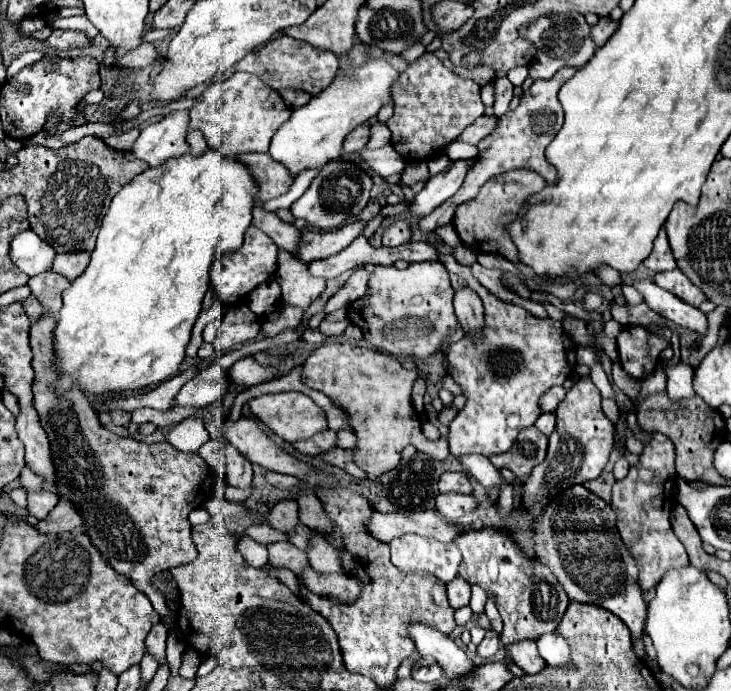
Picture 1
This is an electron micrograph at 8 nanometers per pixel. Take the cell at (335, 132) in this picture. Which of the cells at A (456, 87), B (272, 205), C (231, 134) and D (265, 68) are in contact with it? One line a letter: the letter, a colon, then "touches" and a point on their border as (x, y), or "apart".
A: touches (394, 85)
B: touches (308, 168)
C: touches (277, 130)
D: touches (336, 71)

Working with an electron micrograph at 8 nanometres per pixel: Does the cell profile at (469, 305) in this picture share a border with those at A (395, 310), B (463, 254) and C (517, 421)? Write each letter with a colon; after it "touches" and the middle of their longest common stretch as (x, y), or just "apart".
A: touches (454, 309)
B: apart
C: touches (483, 312)

